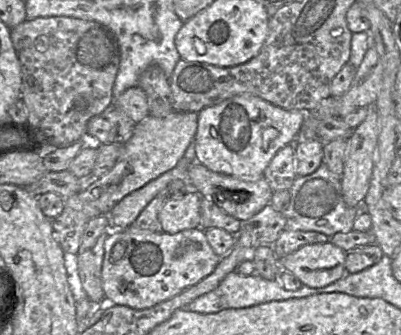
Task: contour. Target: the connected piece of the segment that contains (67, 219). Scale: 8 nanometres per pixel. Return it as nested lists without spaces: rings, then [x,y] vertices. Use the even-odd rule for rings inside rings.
[[[65,207],[55,219],[50,219],[53,228],[53,237],[59,243],[63,253],[78,254],[81,237],[88,218],[82,212]]]

